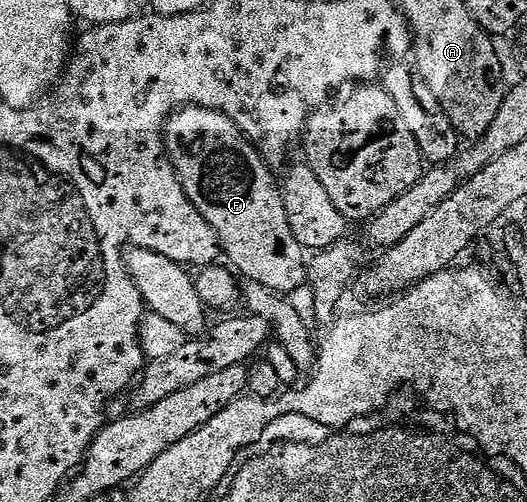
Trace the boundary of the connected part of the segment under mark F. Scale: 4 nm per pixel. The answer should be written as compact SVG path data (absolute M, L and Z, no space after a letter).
M200 106L180 109L167 119L165 157L179 175L179 183L183 185L185 196L191 201L195 211L211 226L220 251L225 258L227 254L228 260L232 262L230 265L240 275L243 273L247 282L261 283L276 294L287 296L291 294L290 290L295 290L308 281L308 263L303 262L305 249L290 231L280 183L277 178L275 182L270 168L263 163L264 155L240 134L238 126L230 118L216 110Z

